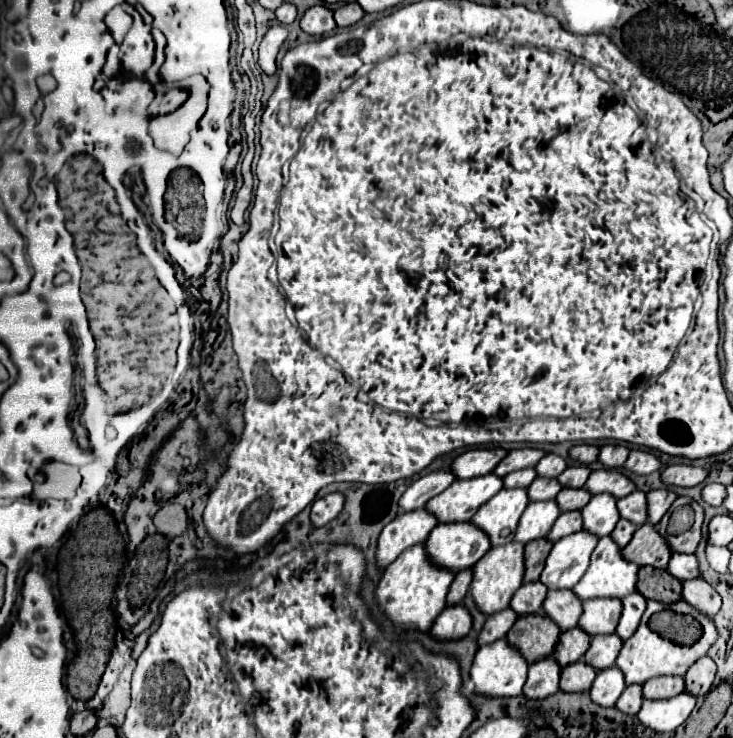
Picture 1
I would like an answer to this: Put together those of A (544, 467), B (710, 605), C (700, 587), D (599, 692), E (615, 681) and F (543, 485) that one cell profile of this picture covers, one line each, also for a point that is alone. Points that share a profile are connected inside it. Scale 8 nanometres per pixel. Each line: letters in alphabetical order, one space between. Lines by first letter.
A
B C
D E
F

